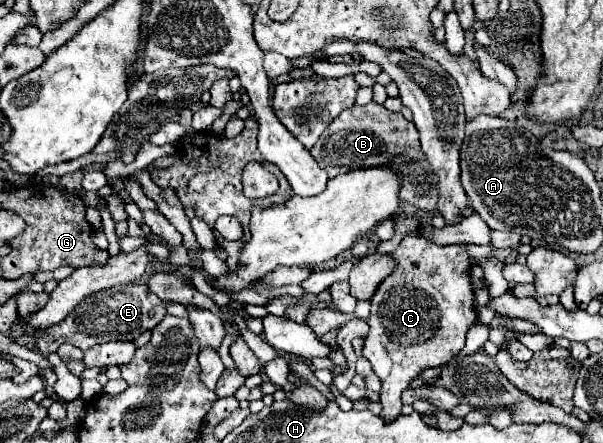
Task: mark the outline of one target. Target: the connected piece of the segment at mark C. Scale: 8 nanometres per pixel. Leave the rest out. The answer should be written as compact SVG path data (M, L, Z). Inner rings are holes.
M413 231L399 243L399 247L393 251L393 257L397 259L395 271L379 285L371 297L371 315L367 319L371 331L363 347L363 357L371 363L375 375L381 379L381 417L385 421L395 419L395 415L401 413L401 393L409 387L411 379L423 369L449 363L451 357L463 349L465 335L471 325L477 323L471 263L461 245L435 245Z

